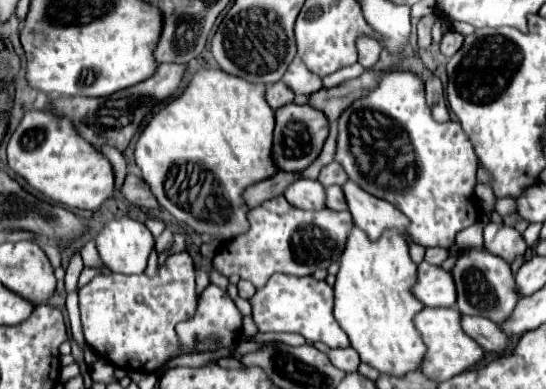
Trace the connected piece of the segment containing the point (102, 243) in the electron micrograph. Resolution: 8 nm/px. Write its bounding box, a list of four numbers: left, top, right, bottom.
[94,217,154,275]

